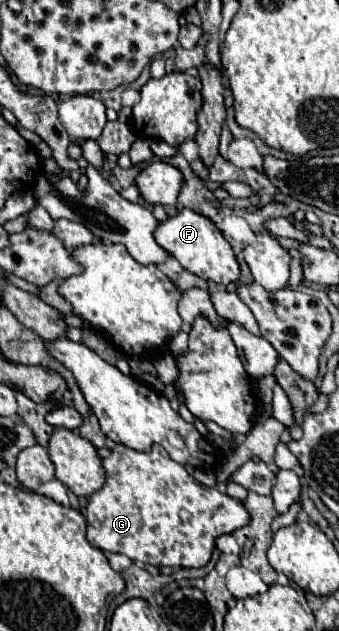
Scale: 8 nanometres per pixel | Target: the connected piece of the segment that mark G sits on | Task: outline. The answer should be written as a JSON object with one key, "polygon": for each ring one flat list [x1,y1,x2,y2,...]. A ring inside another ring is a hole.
{"polygon":[[115,444,115,448,111,450,111,454,109,454,107,458,103,458,103,460,101,460,101,464,103,464,103,470,105,470,105,484,103,484,103,488,101,488,101,490,93,492,93,494,87,498,87,508,85,508,87,540,89,540,95,548,99,548,99,550,125,554,125,556,129,556,133,562,139,562,139,564,175,566,175,568,201,568,201,566,205,566,205,564,209,562,209,556,211,556,211,552,213,552,213,548,215,548,215,540,217,540,221,534,229,534,229,532,233,532,233,530,237,530,237,528,243,528,243,526,247,526,247,524,249,524,249,520,251,520,251,518,249,518,249,514,247,514,247,510,243,508,243,504,241,504,239,500,233,500,231,496,221,494,217,488,203,486,201,482,197,482,195,478,191,478,191,476,189,476,189,472,187,472,181,464,173,462,173,460,169,458,169,454,167,454,161,446,157,446,157,444,153,444,151,452,137,452,137,450,131,450,131,448,123,446,123,444],[183,508,191,514,191,516,189,516,189,520,183,520,183,518,179,516]]}

